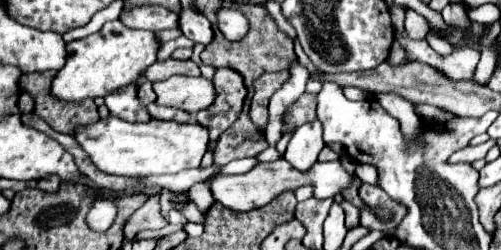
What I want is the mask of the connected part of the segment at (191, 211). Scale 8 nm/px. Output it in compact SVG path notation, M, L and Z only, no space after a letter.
M187 202L185 206L181 206L179 210L189 222L203 222L203 214L199 212L199 208L195 206L195 202Z

